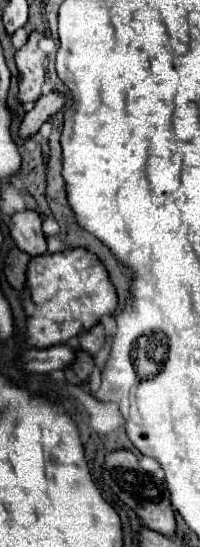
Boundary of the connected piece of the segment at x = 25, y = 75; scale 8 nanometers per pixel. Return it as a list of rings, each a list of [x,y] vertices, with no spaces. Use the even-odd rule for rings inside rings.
[[[32,31],[26,45],[16,51],[16,67],[20,71],[20,103],[34,103],[42,95],[42,83],[46,79],[46,53],[38,47],[42,33]]]

